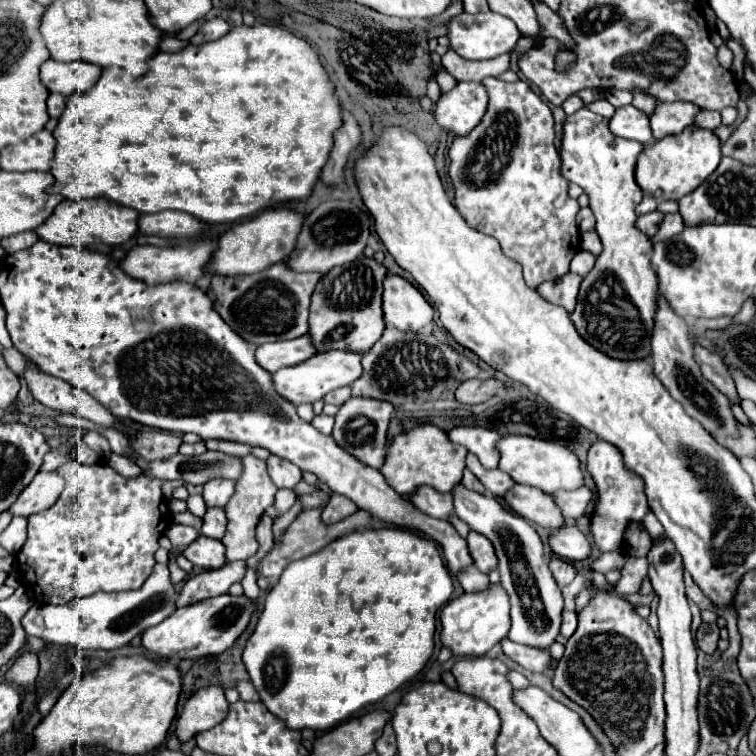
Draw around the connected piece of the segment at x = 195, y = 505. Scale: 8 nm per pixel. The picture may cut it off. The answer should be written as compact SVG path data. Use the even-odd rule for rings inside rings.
M199 494L189 496L189 498L187 498L187 510L189 510L191 514L195 514L195 516L203 516L203 514L205 514L205 502L203 502L203 498L201 498Z

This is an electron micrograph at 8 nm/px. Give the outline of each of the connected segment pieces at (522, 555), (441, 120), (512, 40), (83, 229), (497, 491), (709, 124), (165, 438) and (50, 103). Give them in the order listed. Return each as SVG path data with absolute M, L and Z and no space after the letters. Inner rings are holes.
M455 484L451 490L455 514L469 524L471 530L481 532L487 536L497 552L499 558L499 574L501 586L507 590L511 600L511 630L509 638L519 644L549 648L561 626L561 610L563 610L563 596L561 588L557 586L547 560L543 558L543 544L535 528L521 516L515 516L505 504L501 504L493 496L485 496L479 492L471 492L463 488L463 484Z
M459 82L451 92L441 94L435 110L437 124L453 134L465 136L487 112L487 92L479 82Z
M487 12L487 14L459 14L455 18L451 18L449 22L449 42L451 42L451 48L467 58L467 60L489 60L489 58L497 58L505 52L513 52L517 40L521 38L521 32L517 30L517 26L501 16L501 14L495 14L495 12Z
M91 198L91 200L63 200L53 216L49 216L49 220L45 220L45 224L41 224L35 232L41 240L49 242L49 244L57 244L57 246L89 246L89 244L109 244L109 246L117 246L117 244L125 244L129 240L133 240L137 236L137 218L141 214L133 208L125 208L117 202L111 202L107 198Z
M467 454L467 468L483 482L487 492L497 498L503 498L505 492L509 492L509 488L513 488L513 484L515 484L513 478L501 470L485 470L481 466L481 462L477 460L477 456L473 456L473 454Z
M701 110L701 112L695 116L695 124L701 126L701 128L715 130L717 126L721 126L721 114L719 114L719 112L705 112L705 110Z
M143 430L131 446L135 452L145 460L157 460L157 458L169 458L179 450L181 438L171 432L161 430Z
M51 94L47 100L47 112L51 118L59 118L61 112L65 112L65 96Z

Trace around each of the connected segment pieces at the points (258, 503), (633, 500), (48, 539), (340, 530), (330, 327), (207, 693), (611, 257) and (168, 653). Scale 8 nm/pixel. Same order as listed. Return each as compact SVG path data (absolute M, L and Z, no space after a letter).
M253 454L243 456L243 466L245 472L243 476L237 480L235 484L235 494L231 496L229 504L225 506L225 514L227 514L227 534L223 536L223 544L227 548L227 560L247 560L249 556L253 556L259 548L257 540L255 540L255 526L261 518L261 514L265 512L267 506L273 504L277 486L273 484L273 480L267 474L267 466L261 458L255 458Z
M597 440L587 454L587 470L591 472L597 490L599 490L599 504L591 518L591 534L593 544L601 550L615 550L623 544L623 532L631 522L641 522L649 510L645 500L645 492L641 488L641 478L633 476L633 472L625 472L625 462L621 460L621 452L613 448L613 444L605 444L605 440Z
M103 458L95 464L69 460L57 468L57 474L65 478L65 490L51 508L29 516L27 542L17 554L25 588L43 604L65 604L99 590L141 588L155 566L153 554L159 550L159 538L171 524L171 512L161 492L165 480L147 474L123 478Z
M319 510L301 512L301 514L293 520L293 524L287 528L287 532L283 534L281 544L275 544L273 550L263 558L263 562L261 562L261 566L259 566L259 574L265 576L265 578L275 578L275 582L277 582L279 576L283 574L283 570L285 570L293 560L301 560L301 558L305 558L305 556L309 556L309 554L313 554L313 552L319 552L321 548L325 548L329 542L337 540L339 536L349 534L349 532L353 532L353 530L367 528L371 522L373 522L373 516L369 516L369 512L365 512L365 510L357 510L355 514L347 516L345 520L337 522L337 524L325 524L325 522L321 520Z
M361 256L321 276L309 306L309 338L313 340L317 354L329 350L351 350L365 354L381 338L385 330L381 312L385 274L387 270L383 264Z
M221 686L199 688L183 706L183 714L177 722L177 736L181 742L187 742L197 732L203 732L229 714L229 702Z
M587 108L565 118L563 126L563 146L561 146L561 174L583 188L589 196L589 206L597 218L595 230L603 242L603 252L599 254L595 268L583 278L577 298L577 308L571 314L571 320L577 326L577 332L601 350L607 356L619 360L635 360L651 356L651 330L653 330L653 314L655 314L655 298L657 298L657 276L651 268L651 240L643 232L635 228L635 206L641 202L643 192L635 182L635 164L637 156L643 150L643 144L617 138L609 132L607 120L599 114L593 114Z
M223 594L191 606L183 606L177 608L173 616L165 618L161 624L149 628L149 632L143 632L141 644L151 654L169 660L197 660L203 656L221 654L227 648L231 648L233 642L241 636L255 608L257 602L249 600L247 596L231 596L231 594Z

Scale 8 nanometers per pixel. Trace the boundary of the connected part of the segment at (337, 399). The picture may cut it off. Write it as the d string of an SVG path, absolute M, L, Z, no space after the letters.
M343 386L343 388L337 388L337 390L329 392L329 394L323 398L323 402L325 402L325 404L335 404L335 406L341 406L341 404L345 404L345 402L349 400L349 396L351 396L349 386Z

